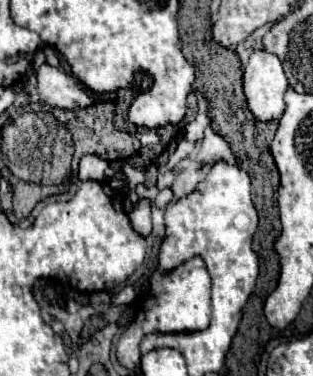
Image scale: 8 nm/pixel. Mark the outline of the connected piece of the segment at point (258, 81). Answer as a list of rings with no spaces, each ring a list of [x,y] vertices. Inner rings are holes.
[[[256,50],[244,68],[244,94],[252,114],[262,122],[278,120],[286,108],[286,90],[288,80],[278,56]]]

